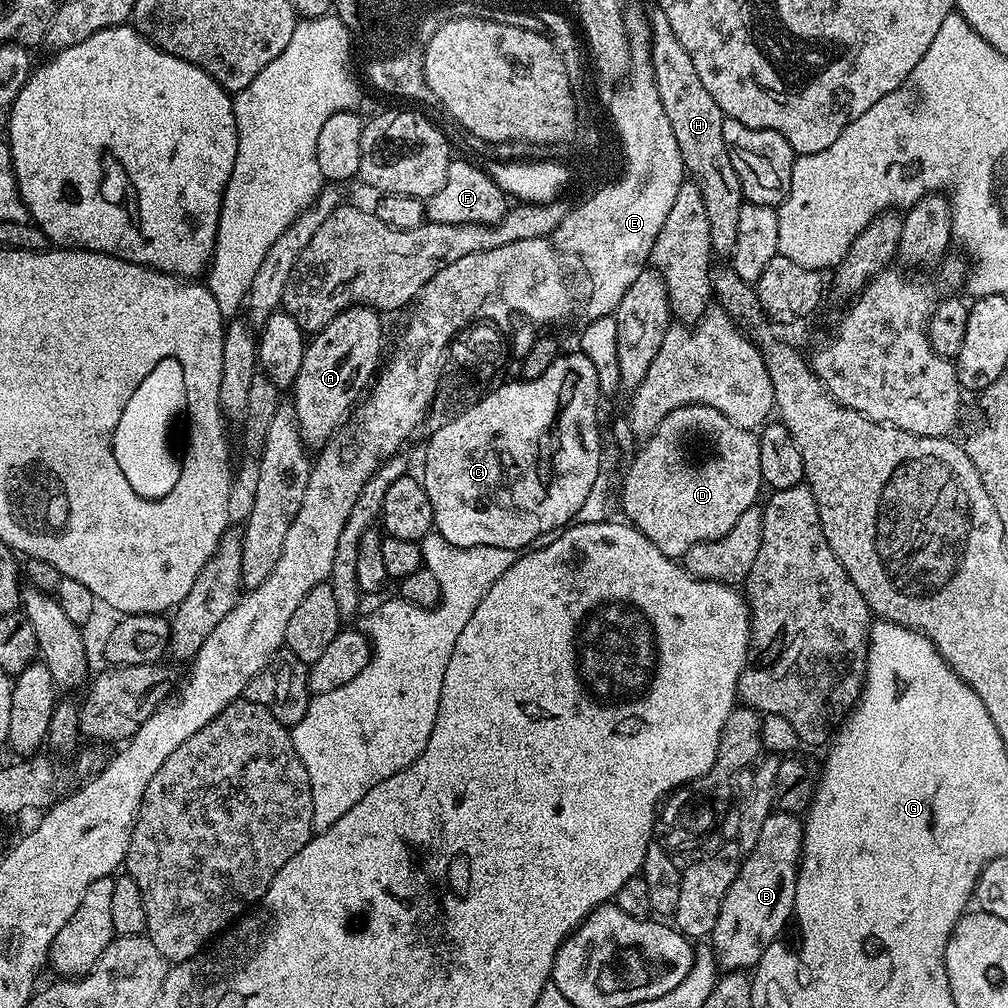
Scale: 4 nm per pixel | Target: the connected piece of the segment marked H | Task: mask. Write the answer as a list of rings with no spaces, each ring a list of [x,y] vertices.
[[[653,11],[650,23],[652,69],[654,82],[658,86],[658,98],[662,98],[662,110],[666,110],[666,118],[670,118],[670,130],[674,130],[674,138],[678,141],[684,171],[701,191],[710,224],[713,253],[720,258],[731,257],[738,238],[738,214],[746,201],[722,138],[722,122],[726,119],[724,111],[718,102],[714,102],[714,98],[710,98],[706,86],[702,86],[702,78],[698,78],[698,70],[694,70],[694,62],[690,62],[690,54],[682,50],[682,42],[674,38],[674,30],[670,30],[666,14]]]

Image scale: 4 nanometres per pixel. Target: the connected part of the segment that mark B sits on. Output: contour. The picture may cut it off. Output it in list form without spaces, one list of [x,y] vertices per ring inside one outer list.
[[[773,811],[762,826],[762,834],[758,834],[758,842],[754,850],[743,857],[740,873],[730,882],[730,890],[726,890],[726,898],[722,898],[722,906],[718,914],[718,922],[714,922],[714,930],[710,937],[716,963],[724,970],[752,970],[762,958],[769,946],[781,939],[783,930],[794,916],[796,907],[796,869],[800,866],[800,847],[804,844],[804,825],[799,815],[790,812]]]

